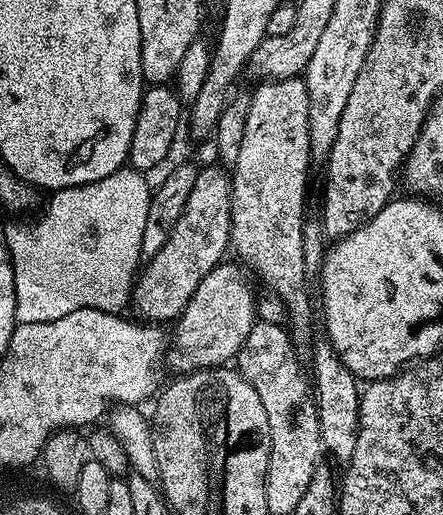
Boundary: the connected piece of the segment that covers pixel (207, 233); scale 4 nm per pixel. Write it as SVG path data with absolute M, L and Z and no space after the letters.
M222 165L203 166L193 192L185 200L185 212L173 227L165 248L157 252L140 269L133 287L133 310L151 324L171 324L189 304L197 284L224 261L231 244L231 174Z

